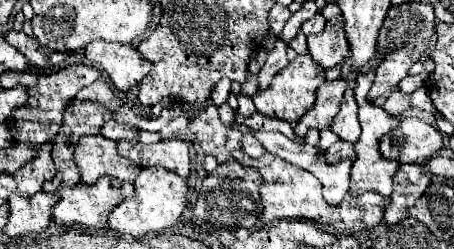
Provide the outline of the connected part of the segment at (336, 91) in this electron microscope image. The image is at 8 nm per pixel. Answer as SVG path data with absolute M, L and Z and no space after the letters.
M351 67L351 73L349 73L349 77L345 81L337 79L333 83L323 83L317 89L317 103L315 103L315 107L309 113L305 113L305 117L301 117L301 121L295 125L297 139L305 141L307 131L313 129L313 127L317 131L329 129L327 125L337 115L337 109L341 107L341 99L343 99L345 89L353 87L353 85L355 85L355 69L353 67Z

